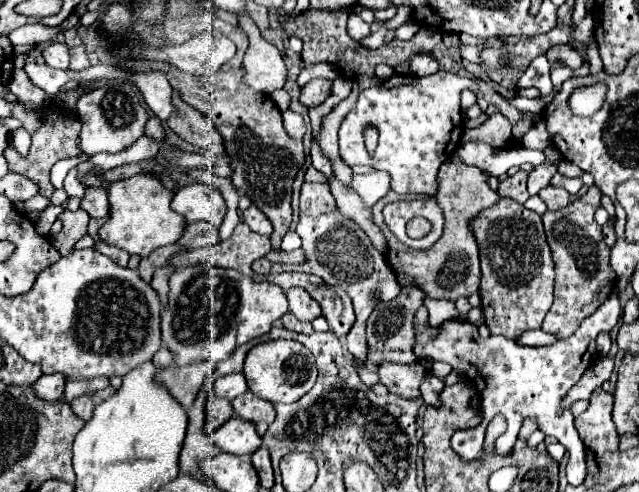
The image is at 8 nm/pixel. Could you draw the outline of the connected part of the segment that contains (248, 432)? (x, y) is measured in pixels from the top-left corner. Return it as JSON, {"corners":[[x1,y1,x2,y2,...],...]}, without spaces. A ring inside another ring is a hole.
{"corners":[[233,418,211,434,211,442,227,454,243,456,253,454,261,446,261,436,257,434,253,422]]}

